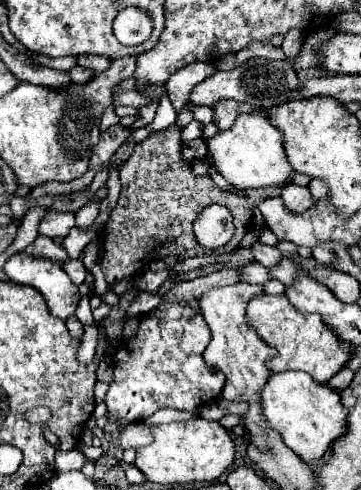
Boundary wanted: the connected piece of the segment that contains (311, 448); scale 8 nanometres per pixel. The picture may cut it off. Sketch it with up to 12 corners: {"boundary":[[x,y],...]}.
{"boundary":[[299,370],[261,390],[265,422],[305,462],[345,430],[337,390]]}

